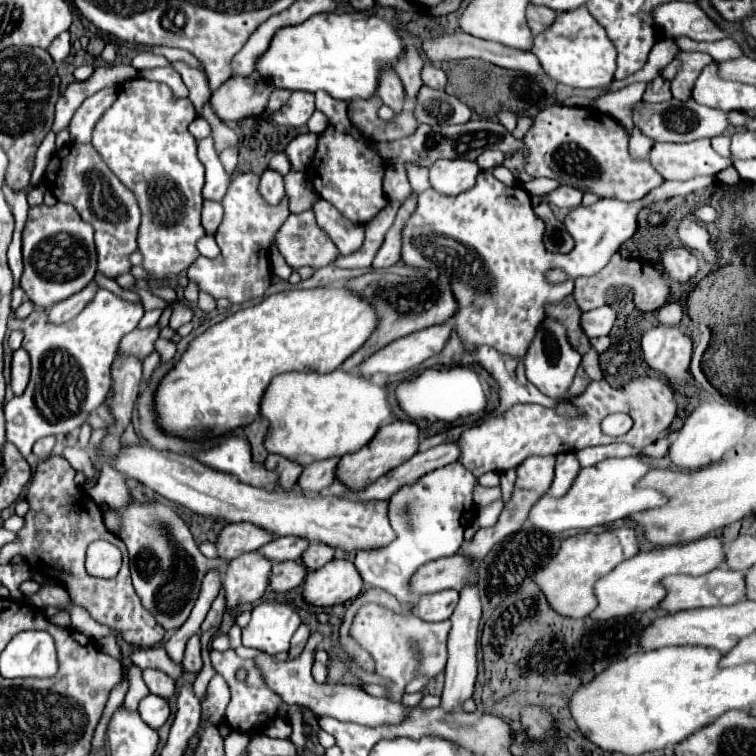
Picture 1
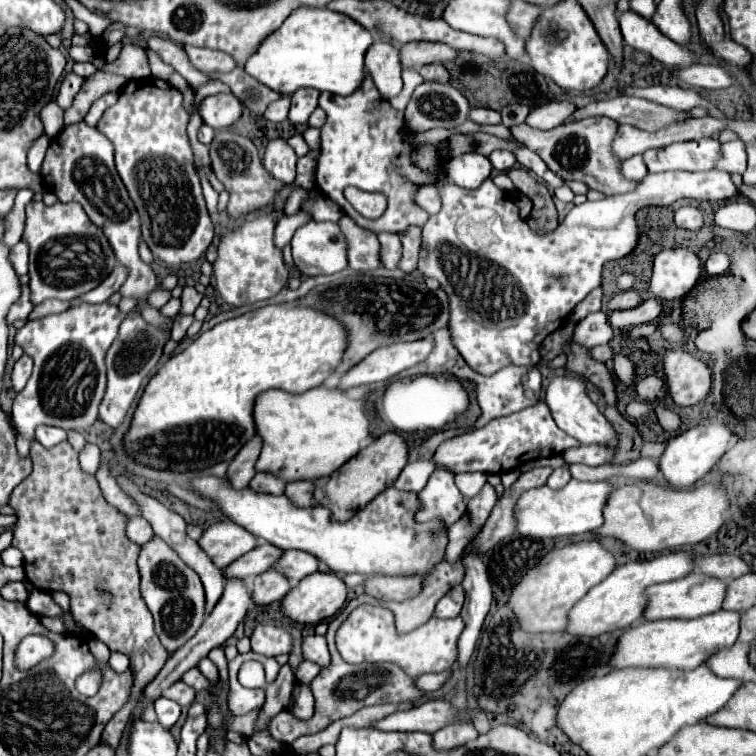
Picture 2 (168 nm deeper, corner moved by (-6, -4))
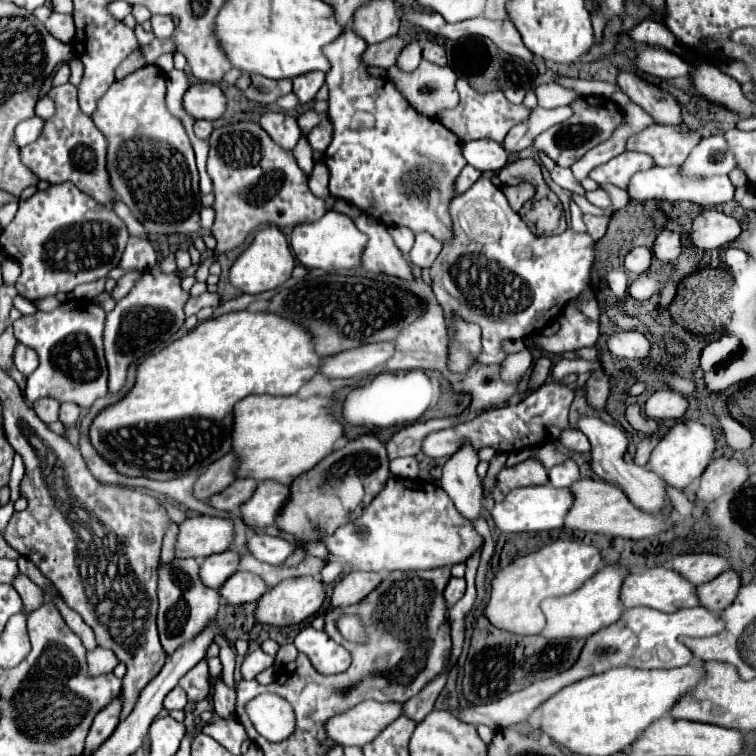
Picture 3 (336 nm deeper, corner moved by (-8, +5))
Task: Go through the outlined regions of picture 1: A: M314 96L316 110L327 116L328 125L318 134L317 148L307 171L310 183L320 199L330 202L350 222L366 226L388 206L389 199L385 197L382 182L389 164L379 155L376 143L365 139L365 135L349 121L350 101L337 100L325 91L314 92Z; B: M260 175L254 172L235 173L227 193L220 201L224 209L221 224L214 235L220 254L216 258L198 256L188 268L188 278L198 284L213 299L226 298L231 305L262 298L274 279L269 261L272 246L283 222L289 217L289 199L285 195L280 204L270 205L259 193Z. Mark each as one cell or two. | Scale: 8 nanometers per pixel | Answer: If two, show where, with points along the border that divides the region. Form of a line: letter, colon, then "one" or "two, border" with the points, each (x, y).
A: one
B: one

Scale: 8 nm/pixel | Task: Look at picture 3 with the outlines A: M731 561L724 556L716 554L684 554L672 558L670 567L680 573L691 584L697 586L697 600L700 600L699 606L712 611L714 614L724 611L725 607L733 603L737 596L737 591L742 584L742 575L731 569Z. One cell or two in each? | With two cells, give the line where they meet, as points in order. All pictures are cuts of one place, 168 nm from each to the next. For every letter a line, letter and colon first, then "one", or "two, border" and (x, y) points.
A: two, border (730, 569), (723, 570), (715, 578), (697, 586)

